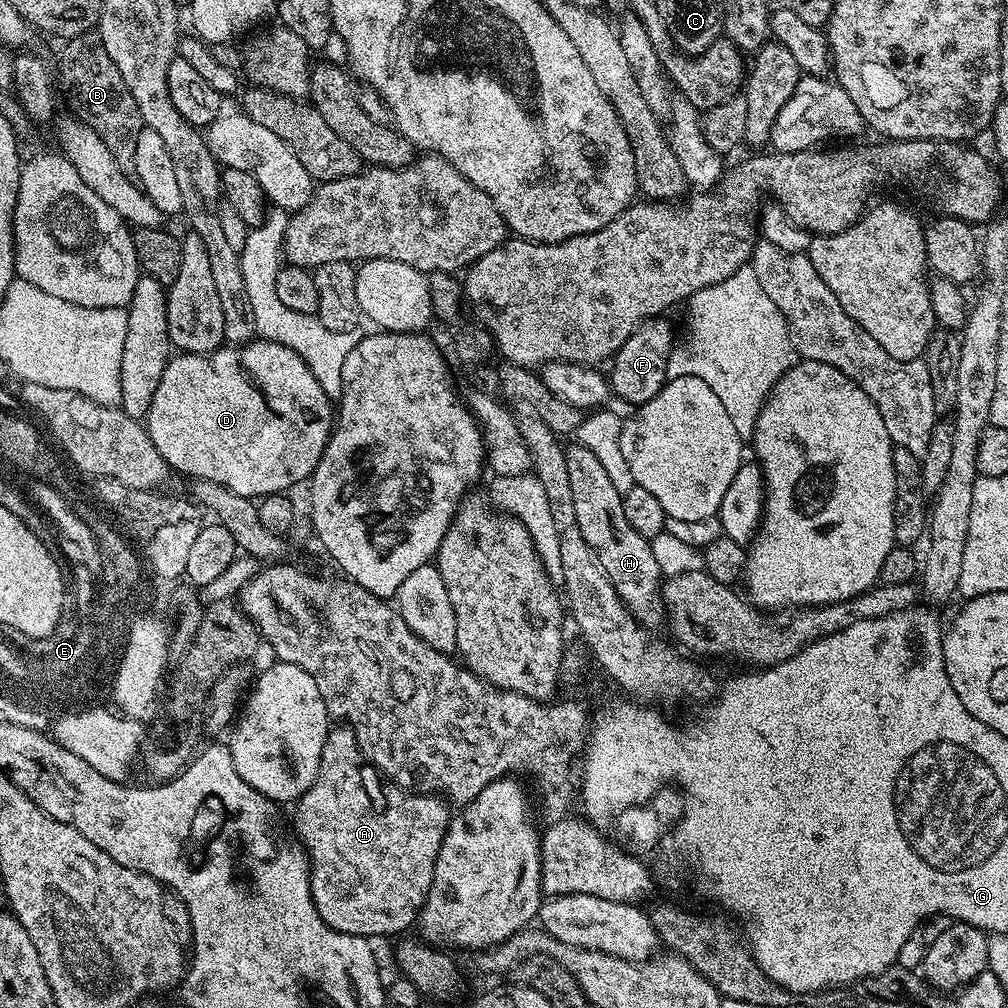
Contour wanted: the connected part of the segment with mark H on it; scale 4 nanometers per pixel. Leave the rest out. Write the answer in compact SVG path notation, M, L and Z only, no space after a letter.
M573 442L572 445L569 443L564 457L566 458L566 474L570 474L570 490L574 497L574 518L578 518L578 530L582 530L582 538L586 538L590 550L594 550L594 554L602 562L602 567L606 570L606 578L610 578L617 597L632 612L634 618L646 629L659 629L659 624L665 623L666 613L662 591L662 573L658 561L654 558L651 543L645 536L638 534L638 530L634 530L634 526L630 526L629 520L626 519L623 495L610 480L605 467L598 462L598 458L588 448L579 442Z

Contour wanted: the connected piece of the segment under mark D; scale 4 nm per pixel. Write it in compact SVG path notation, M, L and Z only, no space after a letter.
M253 338L246 344L239 346L221 346L215 352L207 356L190 356L176 354L171 357L165 369L162 370L161 381L154 391L153 401L150 402L146 417L148 437L158 446L158 454L168 463L173 473L181 472L192 480L209 480L218 482L218 486L226 486L226 490L232 490L234 494L242 494L249 498L273 496L275 492L287 493L288 488L300 484L311 477L312 471L318 466L318 462L324 453L324 447L328 445L328 439L332 437L334 427L334 404L327 394L318 386L318 380L310 374L310 368L306 366L298 354L286 346L269 340Z

